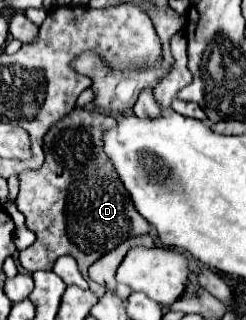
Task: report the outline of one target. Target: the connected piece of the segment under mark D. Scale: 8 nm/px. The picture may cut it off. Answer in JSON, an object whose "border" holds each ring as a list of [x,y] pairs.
{"border":[[[74,110],[68,116],[64,116],[44,138],[44,152],[46,162],[34,170],[20,174],[20,194],[16,198],[16,204],[20,212],[26,216],[28,228],[36,234],[36,242],[20,252],[20,264],[32,274],[36,270],[52,270],[54,262],[62,254],[70,254],[76,258],[78,268],[82,276],[89,284],[89,289],[100,299],[106,292],[106,288],[93,280],[88,275],[90,264],[94,264],[100,256],[116,248],[120,242],[140,236],[140,234],[152,234],[152,228],[144,216],[136,210],[132,204],[130,194],[126,192],[124,184],[120,182],[110,158],[104,154],[104,132],[108,128],[116,126],[116,118],[100,114],[96,110]]]}

